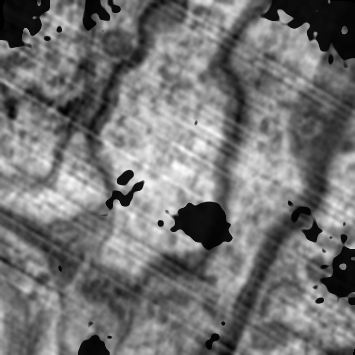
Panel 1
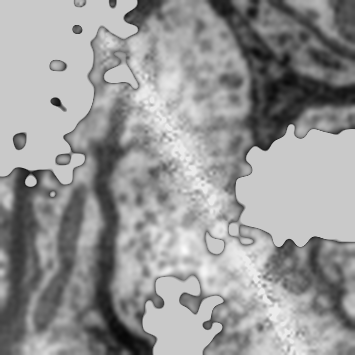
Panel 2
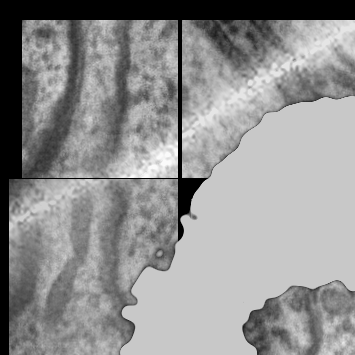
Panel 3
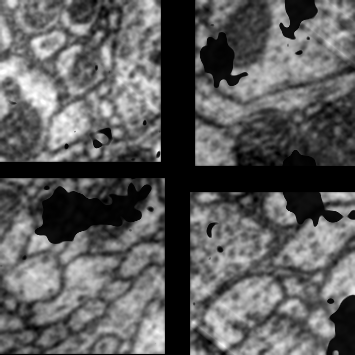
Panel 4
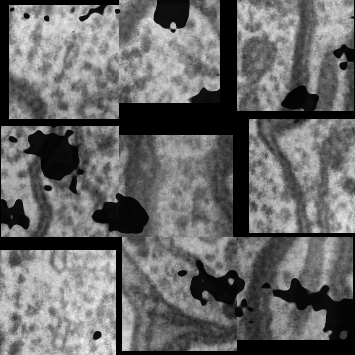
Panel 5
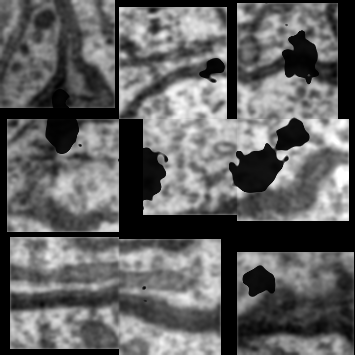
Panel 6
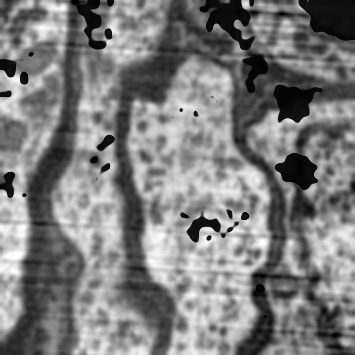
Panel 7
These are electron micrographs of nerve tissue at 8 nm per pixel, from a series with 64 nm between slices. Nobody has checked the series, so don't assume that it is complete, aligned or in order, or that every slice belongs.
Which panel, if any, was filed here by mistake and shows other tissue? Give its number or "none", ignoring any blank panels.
4

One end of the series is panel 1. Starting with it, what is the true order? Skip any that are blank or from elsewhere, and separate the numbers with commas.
1, 7, 6, 5, 2, 3

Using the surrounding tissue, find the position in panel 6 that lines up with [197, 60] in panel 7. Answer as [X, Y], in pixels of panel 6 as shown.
[65, 172]

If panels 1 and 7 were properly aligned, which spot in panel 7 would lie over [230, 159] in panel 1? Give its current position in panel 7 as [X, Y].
[134, 212]

